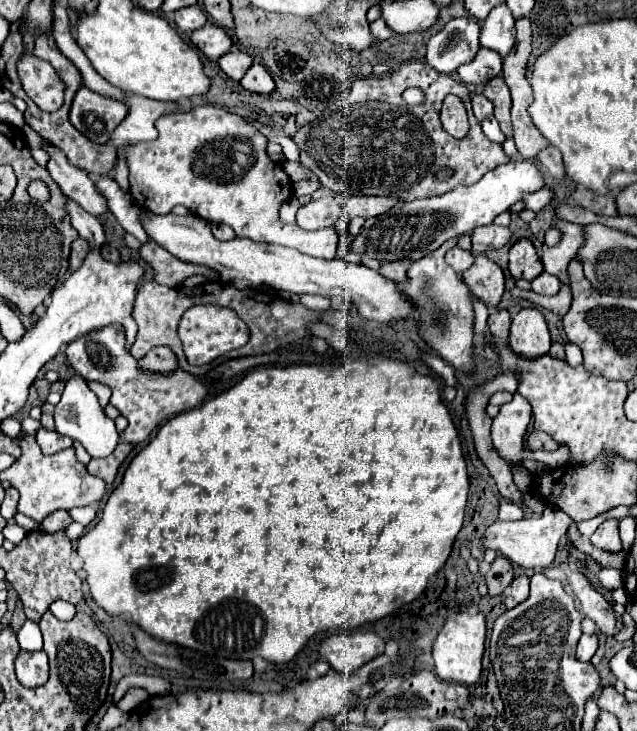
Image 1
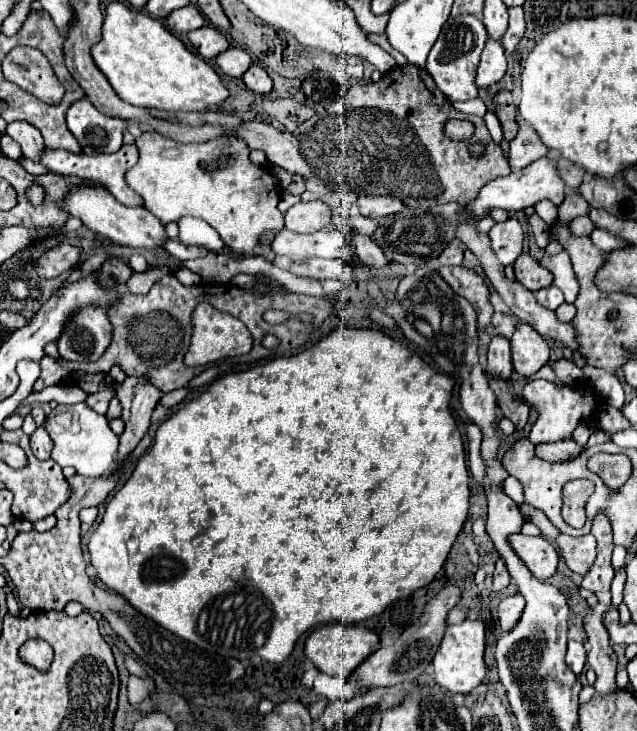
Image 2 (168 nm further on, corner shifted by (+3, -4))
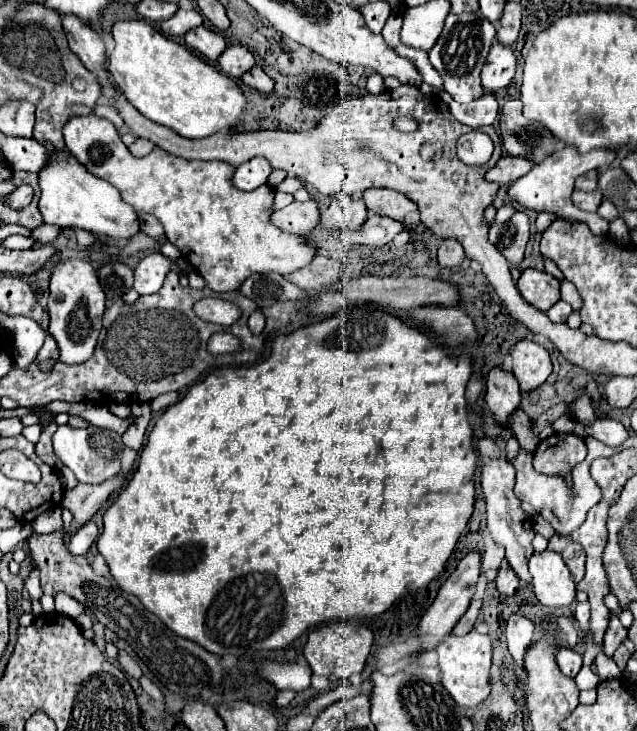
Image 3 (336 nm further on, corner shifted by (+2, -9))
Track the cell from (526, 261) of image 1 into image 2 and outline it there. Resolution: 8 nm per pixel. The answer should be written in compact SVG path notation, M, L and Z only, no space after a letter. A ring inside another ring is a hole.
M522 254L516 262L514 262L514 272L516 272L516 280L526 286L530 292L542 290L546 286L552 284L552 272L546 270L536 258L532 258L530 254Z

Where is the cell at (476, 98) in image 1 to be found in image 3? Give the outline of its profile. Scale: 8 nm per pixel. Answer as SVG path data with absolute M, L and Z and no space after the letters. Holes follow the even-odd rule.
M461 13L461 15L449 15L445 19L445 27L429 51L431 65L437 69L437 73L443 79L445 91L459 103L469 103L473 99L479 99L485 91L481 87L481 67L487 59L487 53L495 39L495 27L481 15L481 13Z

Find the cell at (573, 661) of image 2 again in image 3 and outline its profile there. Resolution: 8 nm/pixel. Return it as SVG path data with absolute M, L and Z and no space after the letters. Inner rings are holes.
M561 647L557 651L557 665L567 677L575 677L583 665L583 657L569 647Z

